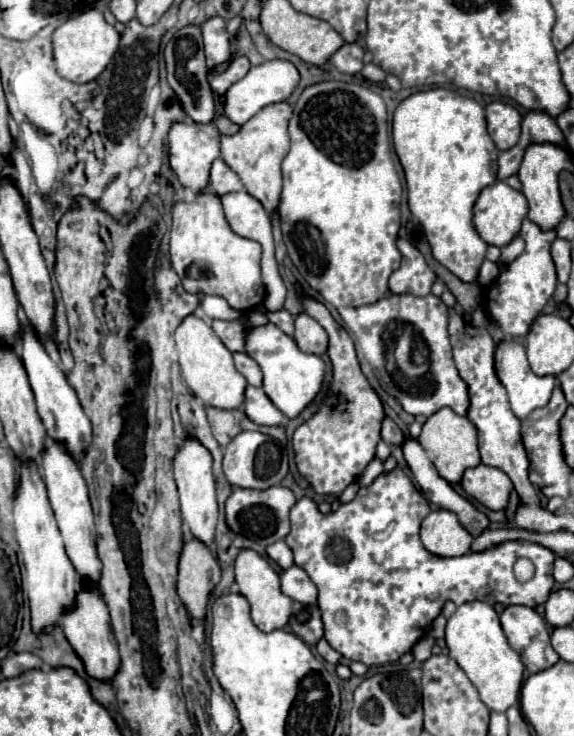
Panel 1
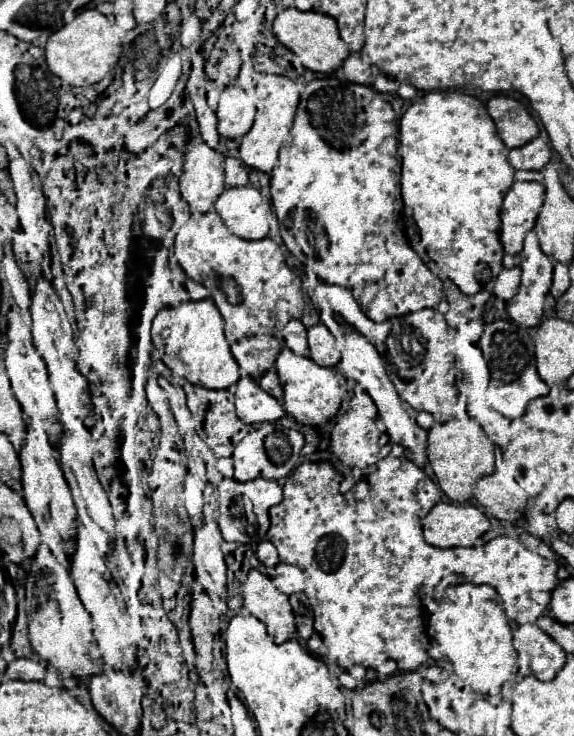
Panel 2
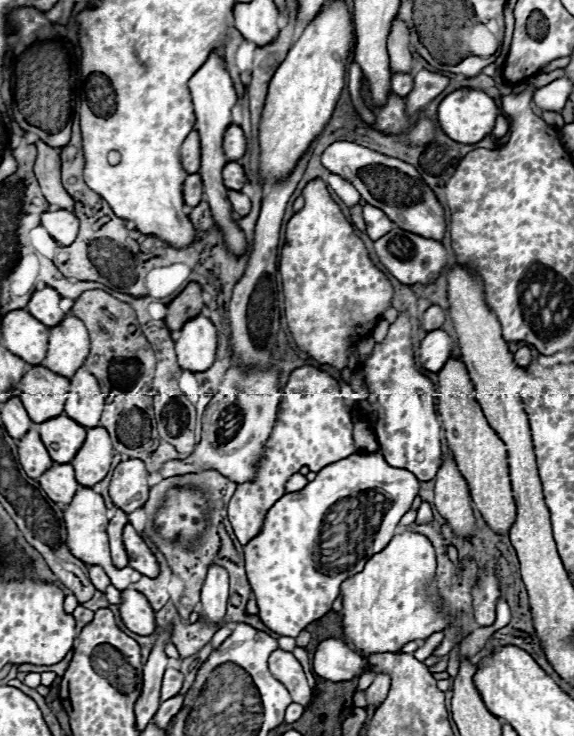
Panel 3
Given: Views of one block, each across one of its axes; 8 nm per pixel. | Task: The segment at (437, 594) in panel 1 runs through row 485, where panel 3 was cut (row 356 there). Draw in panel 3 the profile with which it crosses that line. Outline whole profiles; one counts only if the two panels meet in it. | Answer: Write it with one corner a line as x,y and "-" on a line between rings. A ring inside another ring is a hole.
406,314
398,316
384,342
376,344
372,356
354,372
350,388
362,396
362,400
358,400
358,408
364,410
364,414
370,414
380,452
386,462
394,468
410,470
418,480
432,480
442,464
438,438
440,424
434,410
432,382
416,370
410,340
410,318

